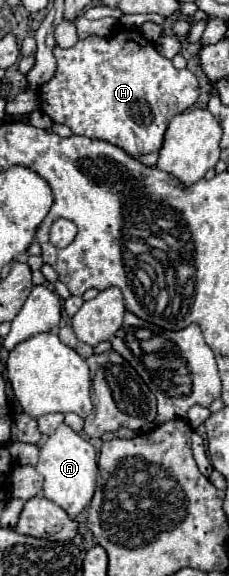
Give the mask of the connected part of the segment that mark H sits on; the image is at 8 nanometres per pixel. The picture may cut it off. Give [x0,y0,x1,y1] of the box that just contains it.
[38,28,198,158]

